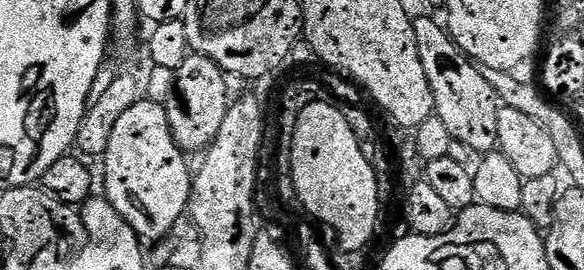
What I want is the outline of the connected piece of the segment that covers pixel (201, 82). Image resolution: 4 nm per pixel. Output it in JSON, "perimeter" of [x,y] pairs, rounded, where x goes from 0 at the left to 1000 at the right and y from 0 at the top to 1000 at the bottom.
{"perimeter":[[[327,193],[312,222],[301,259],[301,348],[305,378],[284,389],[284,422],[298,489],[305,541],[320,570],[351,556],[370,515],[377,485],[377,456],[384,456],[384,426],[397,385],[396,363],[387,363],[389,274],[351,193]]]}

